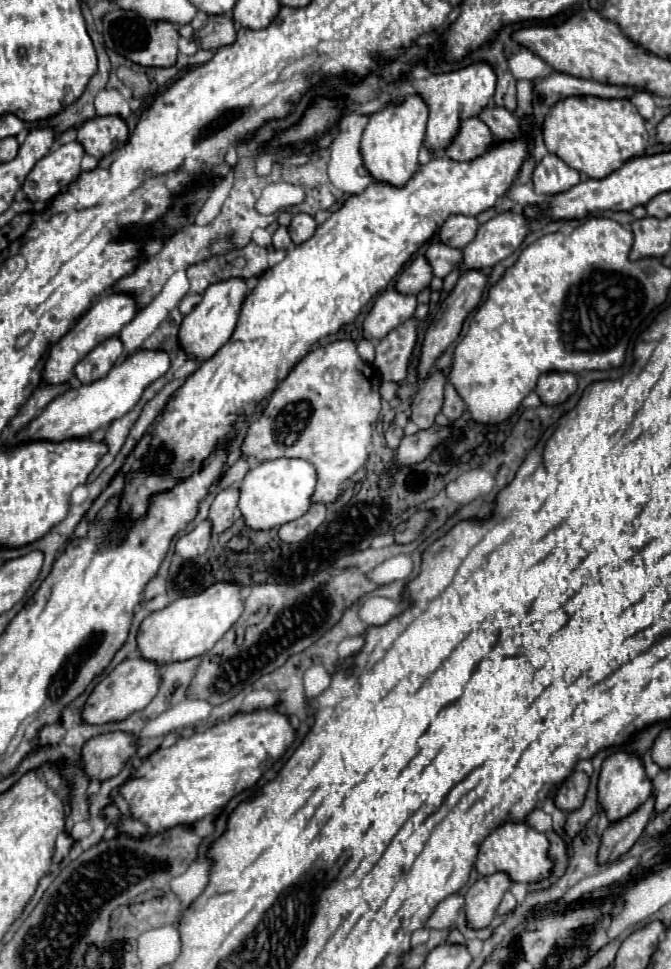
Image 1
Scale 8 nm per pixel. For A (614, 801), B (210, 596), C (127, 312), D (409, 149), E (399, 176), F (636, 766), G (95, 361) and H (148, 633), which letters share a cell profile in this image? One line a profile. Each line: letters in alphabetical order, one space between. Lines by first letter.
A F
B H
C
D E
G

